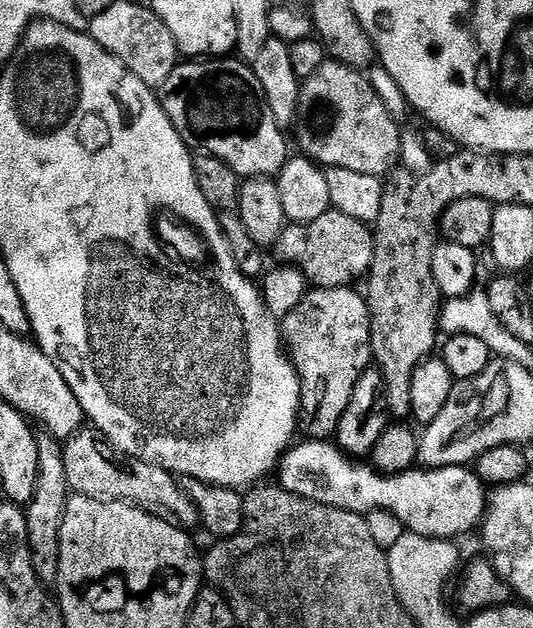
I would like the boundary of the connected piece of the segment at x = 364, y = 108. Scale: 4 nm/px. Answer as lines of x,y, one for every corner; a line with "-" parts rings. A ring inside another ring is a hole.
331,58
325,59
324,64
318,66
318,70
314,70
314,74
310,74
310,78
301,83
294,117
295,132
296,144
300,147
297,149
325,169
358,170
361,174
384,178
397,167
400,159
401,125
386,110
369,77
363,71
348,68

